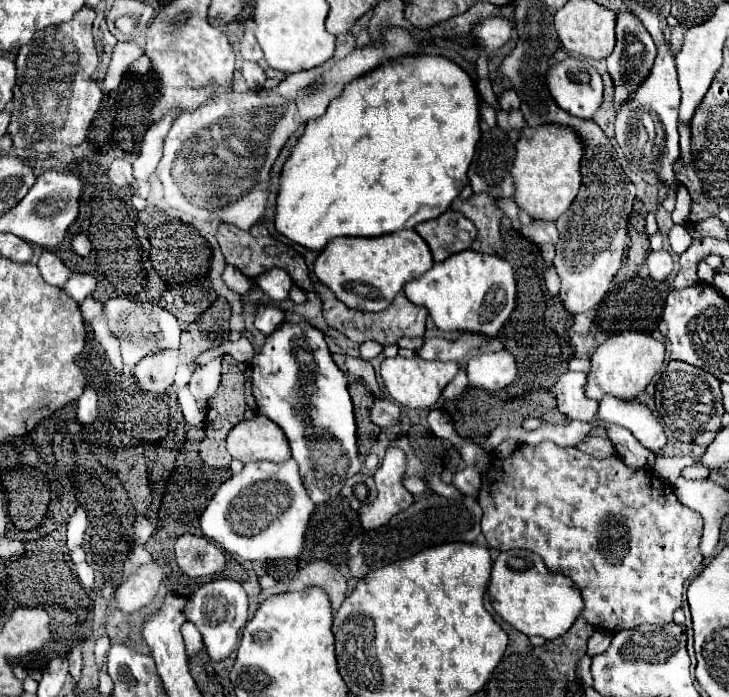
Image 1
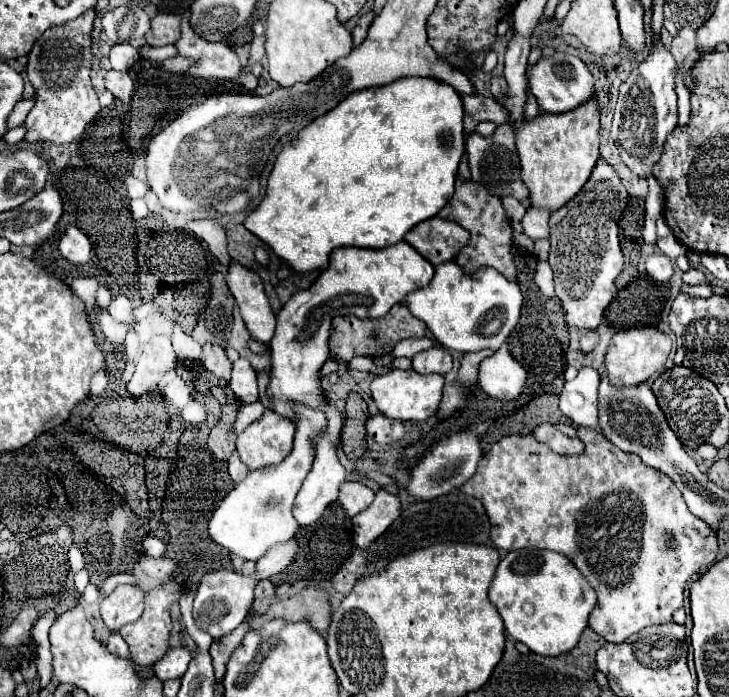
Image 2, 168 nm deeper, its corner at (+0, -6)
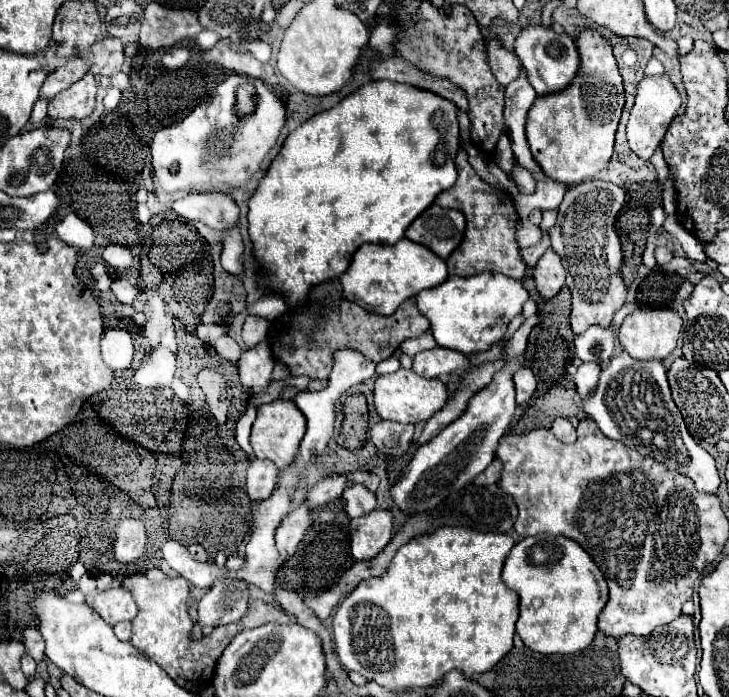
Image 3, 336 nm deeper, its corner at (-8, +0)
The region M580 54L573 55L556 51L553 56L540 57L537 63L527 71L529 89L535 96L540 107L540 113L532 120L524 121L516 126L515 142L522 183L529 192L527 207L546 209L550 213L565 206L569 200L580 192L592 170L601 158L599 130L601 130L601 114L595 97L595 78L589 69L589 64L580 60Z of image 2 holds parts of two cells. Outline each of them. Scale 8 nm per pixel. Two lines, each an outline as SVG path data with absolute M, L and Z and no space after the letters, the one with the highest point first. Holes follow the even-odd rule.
M556 51L553 56L540 57L537 63L527 71L529 89L535 96L540 110L550 114L571 112L595 98L595 78L589 64L580 60L580 54L573 55Z
M597 97L571 112L550 114L540 110L535 118L516 126L515 142L522 183L529 192L527 207L553 213L580 192L597 165L597 160L601 158L599 130L601 114Z

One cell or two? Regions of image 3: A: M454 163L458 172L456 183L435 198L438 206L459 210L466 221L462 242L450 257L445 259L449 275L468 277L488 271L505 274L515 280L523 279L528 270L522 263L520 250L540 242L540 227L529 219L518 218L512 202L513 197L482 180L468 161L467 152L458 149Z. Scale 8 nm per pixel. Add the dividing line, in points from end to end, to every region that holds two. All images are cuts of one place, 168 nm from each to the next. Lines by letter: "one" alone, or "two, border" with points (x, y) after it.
A: two, border (519, 219), (515, 223), (514, 236), (520, 249)

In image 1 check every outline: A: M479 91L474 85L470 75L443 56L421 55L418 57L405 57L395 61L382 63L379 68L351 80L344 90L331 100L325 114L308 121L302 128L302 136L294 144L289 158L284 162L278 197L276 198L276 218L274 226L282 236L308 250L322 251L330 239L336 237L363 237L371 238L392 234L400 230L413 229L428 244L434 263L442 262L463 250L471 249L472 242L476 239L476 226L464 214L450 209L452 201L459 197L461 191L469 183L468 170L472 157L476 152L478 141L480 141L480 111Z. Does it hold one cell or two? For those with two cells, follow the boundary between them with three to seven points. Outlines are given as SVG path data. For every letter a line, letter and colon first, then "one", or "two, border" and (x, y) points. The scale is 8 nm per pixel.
A: two, border (449, 209), (446, 209), (437, 217), (421, 221), (412, 228)

